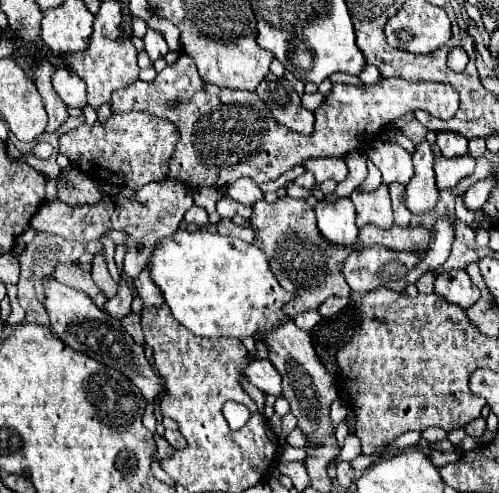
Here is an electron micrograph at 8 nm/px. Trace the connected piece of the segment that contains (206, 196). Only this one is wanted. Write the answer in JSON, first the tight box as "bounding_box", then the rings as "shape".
{"bounding_box":[194,187,224,223],"shape":[[[204,187],[204,189],[198,189],[194,193],[194,205],[206,209],[210,223],[218,223],[218,219],[220,219],[216,213],[216,203],[222,199],[222,195],[224,193],[220,189],[214,189],[214,187]]]}

